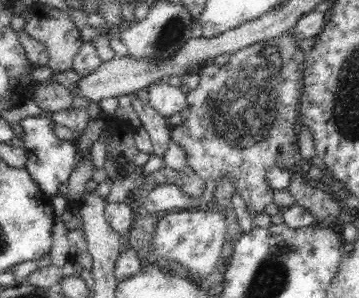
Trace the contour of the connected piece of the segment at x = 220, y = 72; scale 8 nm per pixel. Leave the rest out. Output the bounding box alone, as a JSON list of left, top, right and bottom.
[171,31,303,219]

